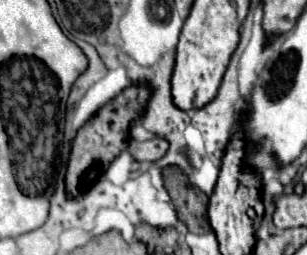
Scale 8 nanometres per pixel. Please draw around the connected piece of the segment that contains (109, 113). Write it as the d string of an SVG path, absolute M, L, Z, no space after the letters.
M130 86L124 92L120 92L114 100L110 100L108 104L104 104L76 134L74 142L72 142L72 152L68 158L68 168L66 168L66 194L70 198L80 196L80 188L82 194L88 192L98 178L106 172L106 168L110 166L110 162L128 148L128 124L136 118L140 118L146 100L148 100L150 92L146 90L146 86Z

